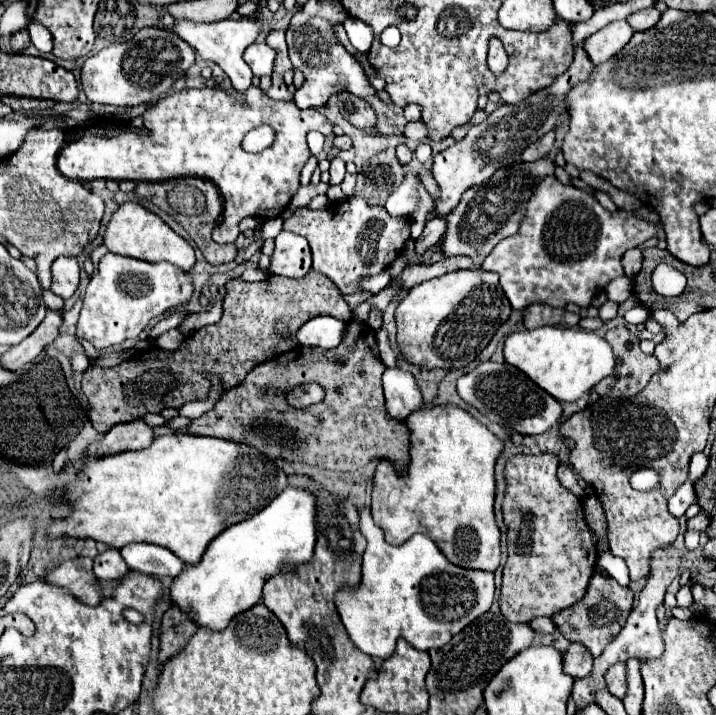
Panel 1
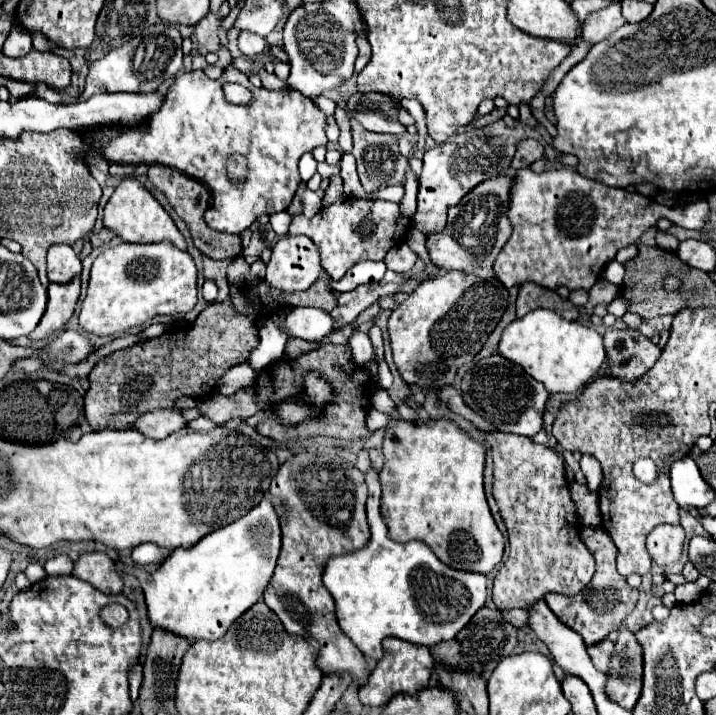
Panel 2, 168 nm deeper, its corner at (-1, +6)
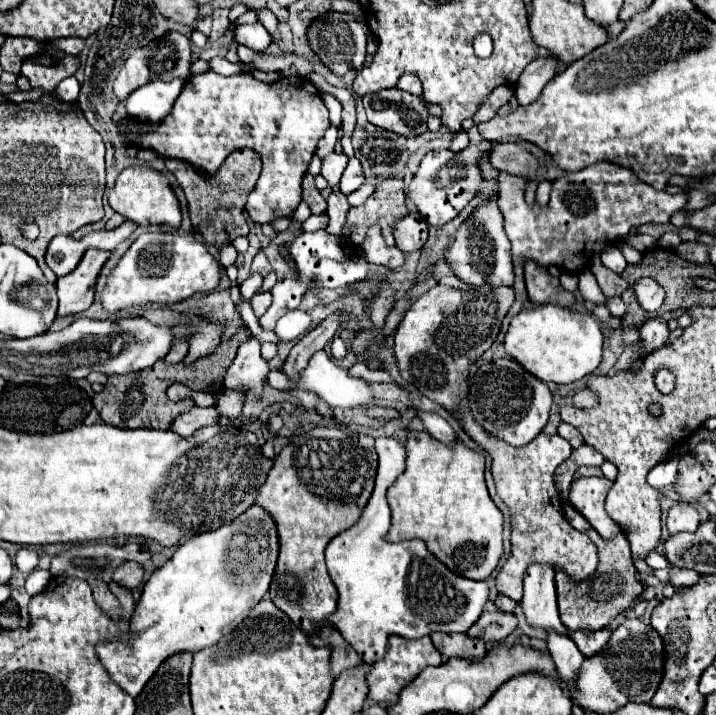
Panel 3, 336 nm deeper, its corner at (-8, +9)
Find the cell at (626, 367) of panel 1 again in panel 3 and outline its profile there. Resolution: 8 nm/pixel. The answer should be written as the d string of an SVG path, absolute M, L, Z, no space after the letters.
M650 319L646 321L640 329L640 359L660 347L666 345L668 341L668 327L660 319Z

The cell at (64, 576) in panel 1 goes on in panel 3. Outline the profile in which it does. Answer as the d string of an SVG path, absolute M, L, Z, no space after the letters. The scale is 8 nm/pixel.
M124 561L124 563L120 563L120 569L116 569L114 575L112 575L112 579L114 579L118 585L126 587L126 589L138 587L140 581L142 581L142 577L144 577L144 571L142 571L142 567L140 567L138 563L134 563L134 561Z

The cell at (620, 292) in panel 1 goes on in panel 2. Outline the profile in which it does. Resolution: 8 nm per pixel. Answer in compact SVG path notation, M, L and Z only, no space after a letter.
M617 260L609 262L609 264L605 266L605 270L603 270L603 278L609 280L609 282L613 282L613 284L617 284L617 286L621 286L623 274L625 274L625 268L623 268L623 264L619 264Z

